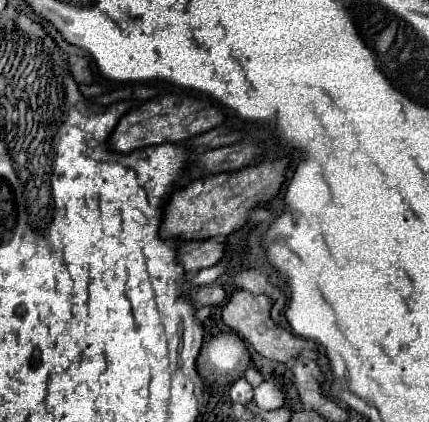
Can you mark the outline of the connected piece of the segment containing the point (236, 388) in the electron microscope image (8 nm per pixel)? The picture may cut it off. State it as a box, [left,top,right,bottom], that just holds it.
[230,378,252,404]

